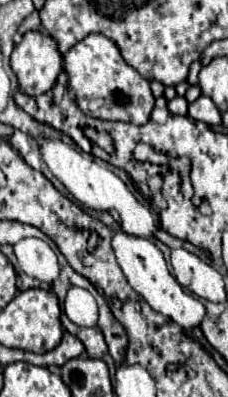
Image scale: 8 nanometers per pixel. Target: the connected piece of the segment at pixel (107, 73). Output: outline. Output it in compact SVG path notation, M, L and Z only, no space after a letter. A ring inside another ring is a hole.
M85 36L65 54L63 68L69 76L69 90L75 92L77 106L85 116L101 120L121 120L131 124L149 122L149 114L155 106L155 96L151 94L149 82L123 60L115 42L107 40L107 36Z

